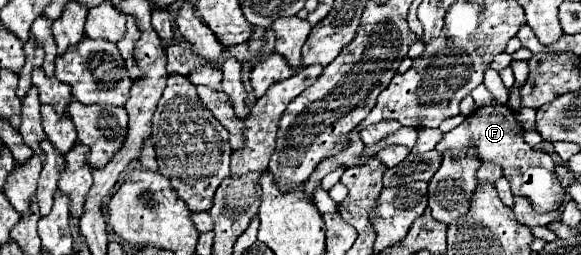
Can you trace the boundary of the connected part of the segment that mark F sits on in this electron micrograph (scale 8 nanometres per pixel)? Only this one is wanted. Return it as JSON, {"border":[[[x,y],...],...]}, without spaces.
{"border":[[[485,106],[485,108],[477,108],[455,130],[443,134],[443,138],[435,146],[435,150],[439,154],[449,152],[453,158],[457,158],[461,152],[475,148],[479,160],[499,164],[503,168],[503,176],[509,180],[511,192],[515,196],[527,196],[537,212],[557,210],[563,202],[565,190],[561,188],[561,184],[557,180],[553,158],[551,158],[549,152],[533,150],[529,144],[525,144],[523,134],[525,134],[525,130],[513,118],[509,108],[505,108],[505,106]]]}

